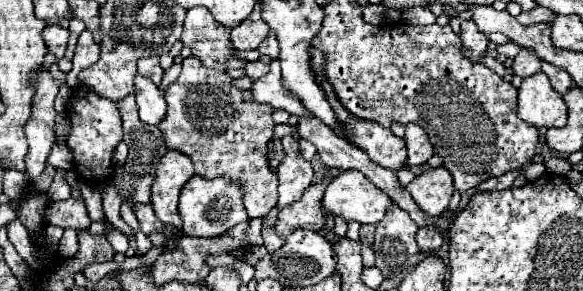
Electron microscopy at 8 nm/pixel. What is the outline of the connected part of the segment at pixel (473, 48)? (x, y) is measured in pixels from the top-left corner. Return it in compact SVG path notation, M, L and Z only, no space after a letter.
M464 20L460 24L460 38L462 38L462 52L464 52L464 56L468 56L468 60L480 62L480 64L488 66L490 70L494 70L496 74L500 74L500 76L508 74L506 66L490 56L488 36L482 34L472 20Z

